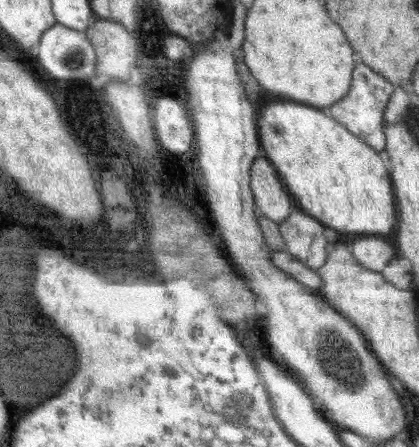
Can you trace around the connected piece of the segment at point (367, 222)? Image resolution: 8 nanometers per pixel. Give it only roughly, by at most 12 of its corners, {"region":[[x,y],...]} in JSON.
{"region":[[267,102],[263,156],[295,208],[394,236],[377,150],[325,110]]}

